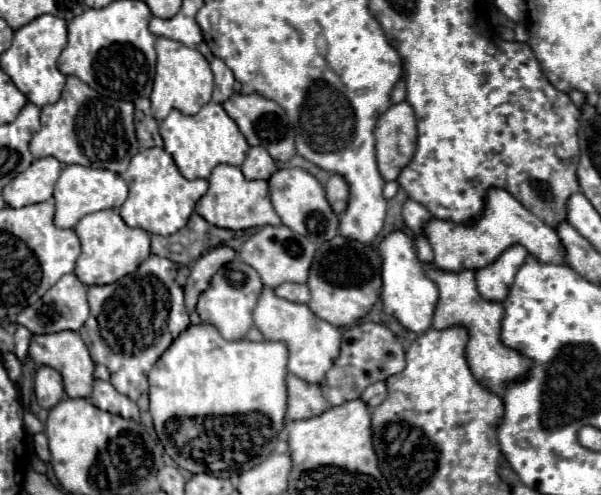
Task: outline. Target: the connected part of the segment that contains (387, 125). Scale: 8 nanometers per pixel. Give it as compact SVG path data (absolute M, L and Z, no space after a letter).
M404 101L380 115L376 129L376 161L384 181L394 181L416 151L416 117Z

